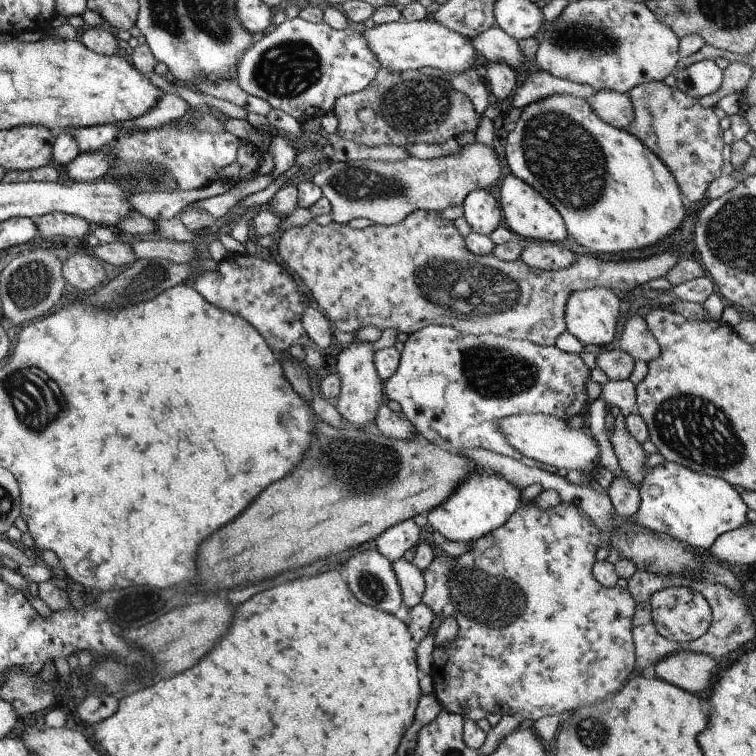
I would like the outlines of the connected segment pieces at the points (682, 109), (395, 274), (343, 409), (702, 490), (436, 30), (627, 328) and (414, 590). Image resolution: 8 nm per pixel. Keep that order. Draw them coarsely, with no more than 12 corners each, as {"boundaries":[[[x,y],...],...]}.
{"boundaries":[[[664,81],[628,91],[626,129],[690,202],[722,174],[714,109]],[[436,211],[285,226],[273,254],[346,334],[549,347],[570,293],[678,262],[475,255]],[[372,342],[337,355],[333,402],[348,426],[375,422],[383,403]],[[665,460],[630,523],[705,553],[748,522],[722,477]],[[430,16],[361,33],[391,71],[460,74],[480,57]],[[638,313],[627,317],[618,346],[636,361],[660,354]],[[404,557],[393,562],[404,608],[422,602],[423,572]]]}

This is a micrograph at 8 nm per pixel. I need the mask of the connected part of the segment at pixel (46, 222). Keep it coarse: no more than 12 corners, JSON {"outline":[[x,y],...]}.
{"outline":[[56,211],[33,219],[41,237],[84,238],[90,223]]}

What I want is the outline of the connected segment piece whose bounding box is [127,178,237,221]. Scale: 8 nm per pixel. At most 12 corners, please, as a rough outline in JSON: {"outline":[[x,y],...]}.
{"outline":[[214,181],[198,190],[140,189],[127,198],[153,221],[180,216],[203,198],[224,194],[237,182]]}

